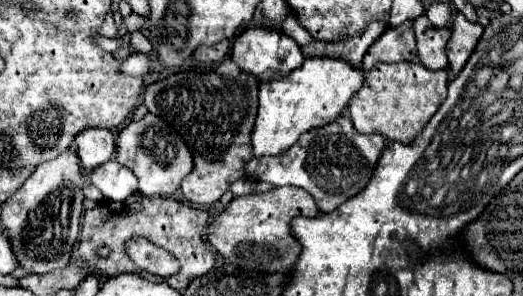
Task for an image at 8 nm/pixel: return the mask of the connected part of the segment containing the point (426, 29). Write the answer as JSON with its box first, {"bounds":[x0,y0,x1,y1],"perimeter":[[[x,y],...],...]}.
{"bounds":[414,16,450,70],"perimeter":[[[418,16],[414,20],[414,32],[418,42],[418,58],[426,68],[440,70],[448,66],[446,42],[450,38],[448,28],[434,28],[428,16]]]}

